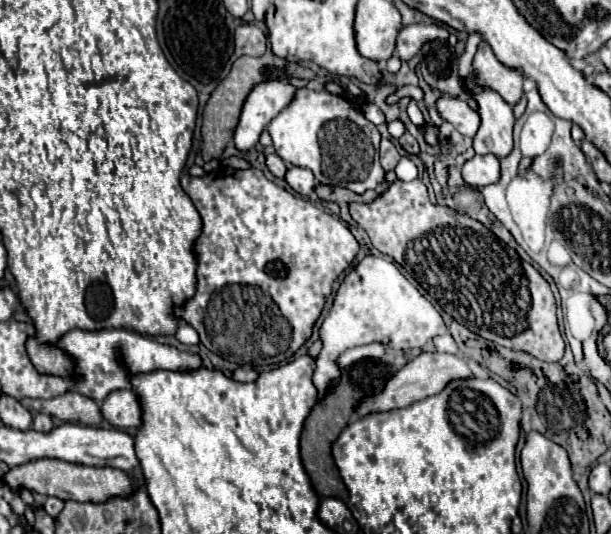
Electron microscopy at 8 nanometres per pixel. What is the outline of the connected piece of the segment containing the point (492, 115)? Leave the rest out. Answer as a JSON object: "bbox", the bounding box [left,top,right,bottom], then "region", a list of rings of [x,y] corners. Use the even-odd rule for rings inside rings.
{"bbox":[468,80,516,158],"region":[[[470,80],[468,88],[478,102],[478,114],[482,118],[480,130],[474,136],[476,154],[494,154],[498,158],[508,156],[512,152],[512,126],[516,122],[512,108],[500,98],[498,92],[478,88],[474,80]]]}

